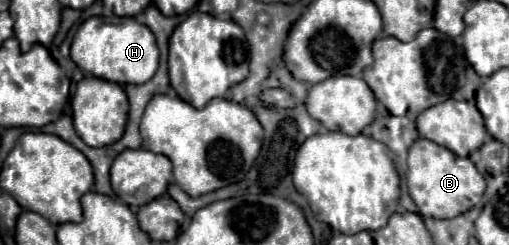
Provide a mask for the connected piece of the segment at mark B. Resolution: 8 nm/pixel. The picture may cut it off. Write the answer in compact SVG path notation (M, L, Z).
M419 138L409 148L407 188L421 216L455 218L471 210L481 200L485 192L485 178L469 158L457 158L451 150L445 150L443 146L437 146L427 138Z

